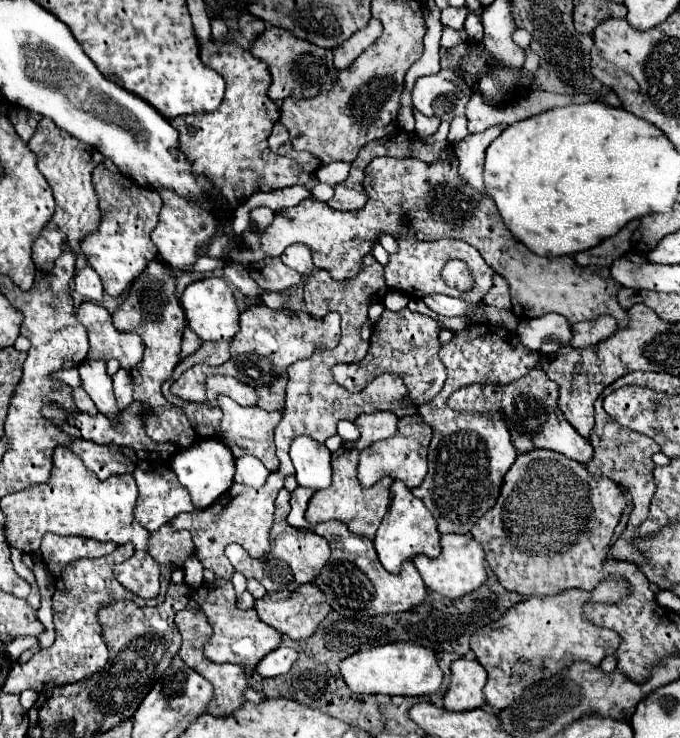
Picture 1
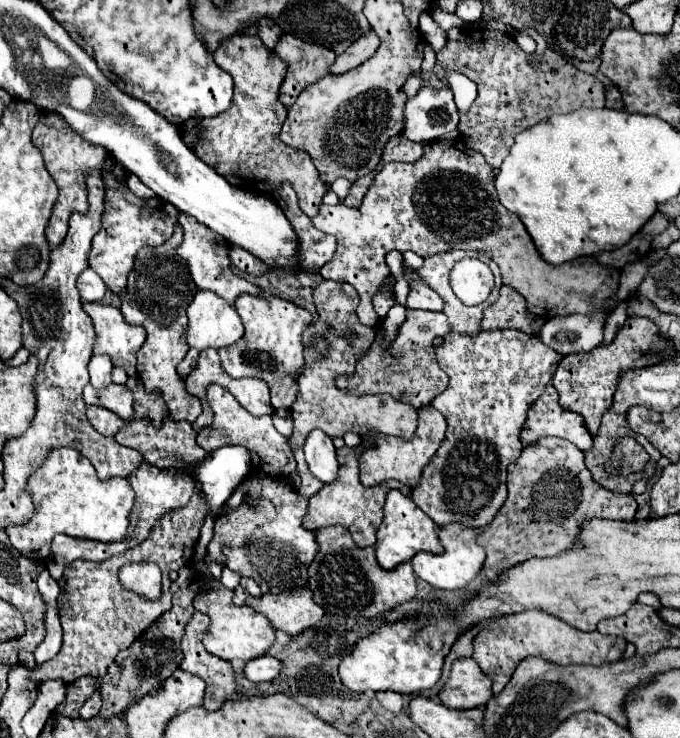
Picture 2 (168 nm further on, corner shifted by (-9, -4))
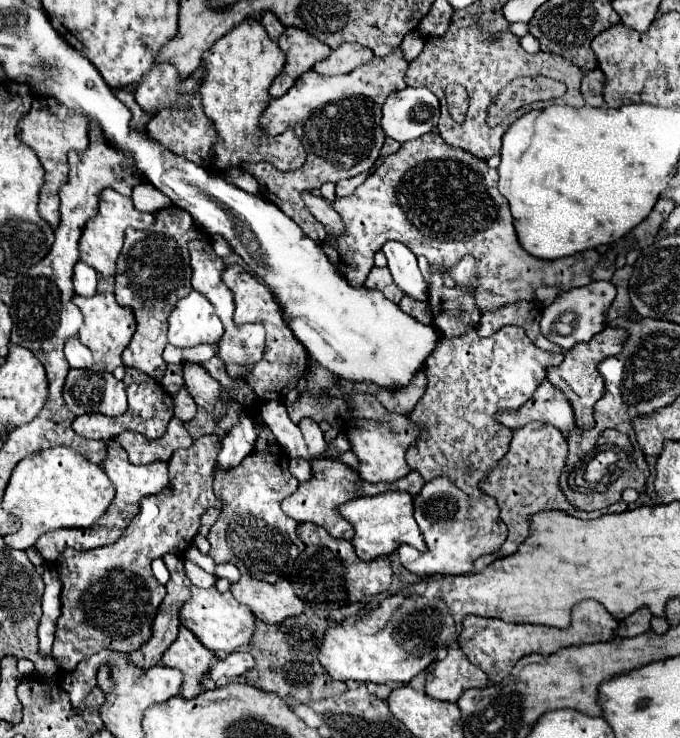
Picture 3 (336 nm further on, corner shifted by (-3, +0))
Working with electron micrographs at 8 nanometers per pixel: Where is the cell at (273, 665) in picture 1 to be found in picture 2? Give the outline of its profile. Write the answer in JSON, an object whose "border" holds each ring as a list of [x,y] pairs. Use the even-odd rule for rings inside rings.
{"border":[[[263,655],[259,659],[253,659],[247,663],[245,667],[245,677],[249,681],[255,681],[255,683],[261,683],[261,681],[273,681],[281,675],[281,669],[283,669],[283,661],[277,659],[277,657],[271,657],[271,655]]]}

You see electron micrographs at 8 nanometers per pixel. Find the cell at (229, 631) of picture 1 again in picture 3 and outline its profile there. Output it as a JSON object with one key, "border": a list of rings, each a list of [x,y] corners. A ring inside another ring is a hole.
{"border":[[[193,587],[191,591],[193,591],[191,599],[179,611],[179,621],[189,631],[193,631],[195,637],[207,649],[219,651],[219,653],[231,653],[231,651],[237,651],[239,647],[243,647],[243,645],[249,643],[251,635],[255,633],[255,617],[249,611],[249,607],[237,603],[233,599],[231,591],[219,593],[215,587],[211,587],[211,589]]]}

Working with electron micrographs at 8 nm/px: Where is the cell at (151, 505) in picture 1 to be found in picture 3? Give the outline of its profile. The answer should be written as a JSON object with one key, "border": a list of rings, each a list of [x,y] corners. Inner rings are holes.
{"border":[[[115,439],[105,441],[105,445],[107,445],[107,457],[103,459],[101,467],[103,467],[103,471],[107,473],[107,477],[111,479],[111,483],[115,487],[115,499],[107,507],[105,515],[93,527],[87,527],[87,529],[55,529],[55,531],[43,533],[37,539],[35,547],[45,557],[47,563],[53,563],[57,559],[57,555],[67,547],[77,549],[77,551],[89,551],[89,549],[95,549],[95,547],[115,543],[121,537],[121,531],[125,531],[129,521],[137,515],[139,499],[145,497],[145,495],[159,493],[169,485],[169,481],[167,481],[169,479],[167,477],[167,463],[165,461],[155,461],[155,463],[149,463],[149,465],[131,465],[127,455],[125,455],[125,449]]]}

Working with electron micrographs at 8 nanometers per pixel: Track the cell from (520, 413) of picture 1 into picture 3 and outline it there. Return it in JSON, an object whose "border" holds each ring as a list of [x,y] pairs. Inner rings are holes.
{"border":[[[547,379],[539,383],[533,397],[523,407],[519,407],[517,411],[499,411],[495,419],[509,429],[521,427],[531,421],[551,423],[557,429],[561,429],[565,435],[569,433],[569,429],[575,427],[573,411],[567,397],[557,387],[553,387]]]}

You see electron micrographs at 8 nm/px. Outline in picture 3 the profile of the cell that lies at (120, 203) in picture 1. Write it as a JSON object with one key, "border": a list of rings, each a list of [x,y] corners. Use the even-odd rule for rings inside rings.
{"border":[[[103,189],[99,193],[97,215],[93,219],[89,219],[83,227],[83,233],[81,233],[81,239],[79,239],[79,259],[89,263],[97,273],[109,277],[115,271],[115,261],[117,261],[117,255],[121,253],[121,247],[123,247],[123,231],[127,227],[149,229],[151,223],[153,223],[153,215],[137,211],[133,207],[131,197],[125,197],[125,195],[121,195],[113,189]]]}

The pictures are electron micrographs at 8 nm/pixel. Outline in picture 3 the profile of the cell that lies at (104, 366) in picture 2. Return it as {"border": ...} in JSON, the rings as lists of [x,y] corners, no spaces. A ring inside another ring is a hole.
{"border":[[[71,337],[65,341],[65,359],[69,367],[89,367],[93,365],[91,351],[79,341],[79,337]]]}

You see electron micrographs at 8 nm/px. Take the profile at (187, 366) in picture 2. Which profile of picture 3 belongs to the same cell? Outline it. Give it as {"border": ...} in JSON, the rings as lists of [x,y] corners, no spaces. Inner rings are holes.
{"border":[[[167,365],[167,371],[165,371],[165,377],[161,379],[161,385],[171,395],[175,395],[183,387],[183,371],[181,371],[181,365]]]}

